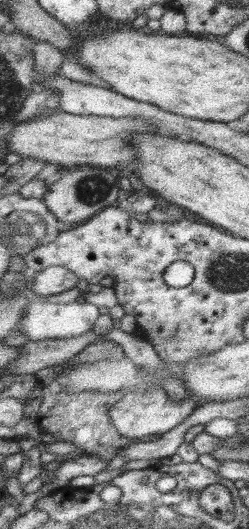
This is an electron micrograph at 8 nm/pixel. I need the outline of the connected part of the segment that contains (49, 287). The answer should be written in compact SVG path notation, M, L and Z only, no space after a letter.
M56 265L33 273L30 288L41 297L59 295L63 291L73 289L77 285L78 279L78 275L66 267Z

